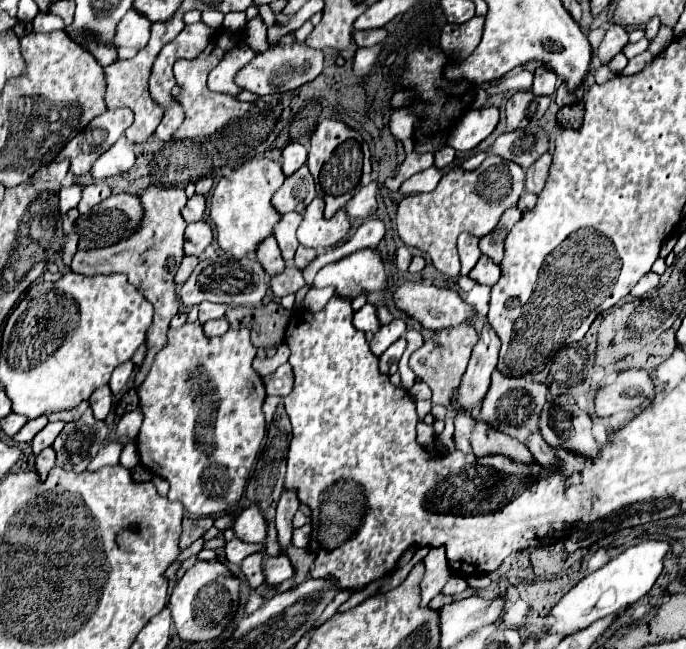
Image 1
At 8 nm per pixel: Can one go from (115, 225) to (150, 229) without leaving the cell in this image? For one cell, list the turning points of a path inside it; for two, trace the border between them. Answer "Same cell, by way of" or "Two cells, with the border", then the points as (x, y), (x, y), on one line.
Two cells, with the border (113, 245), (117, 244), (117, 242), (122, 242), (122, 239), (130, 238), (130, 235), (136, 234), (139, 231), (142, 219), (145, 217), (144, 209)

